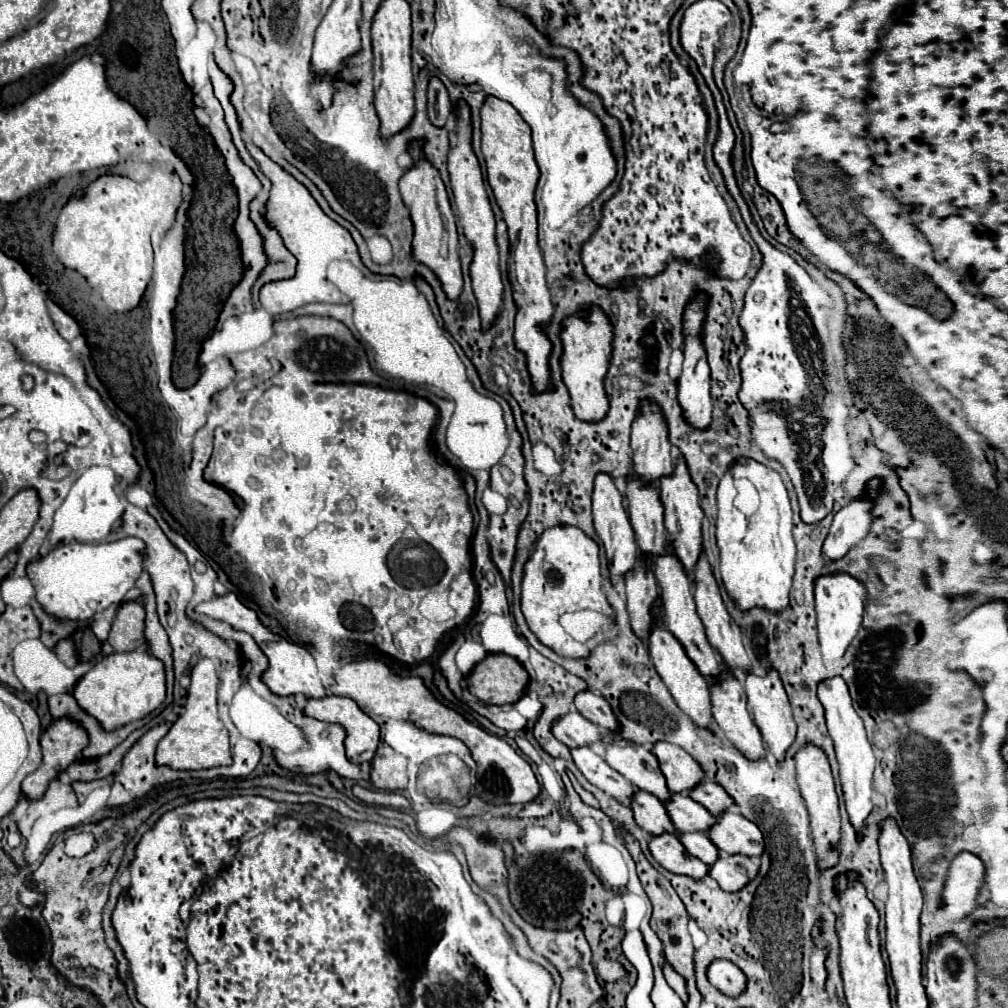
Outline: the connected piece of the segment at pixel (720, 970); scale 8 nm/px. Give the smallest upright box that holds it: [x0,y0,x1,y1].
[708,959,746,997]

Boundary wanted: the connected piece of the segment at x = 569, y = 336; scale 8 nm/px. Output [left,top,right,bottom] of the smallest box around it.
[560,305,614,423]

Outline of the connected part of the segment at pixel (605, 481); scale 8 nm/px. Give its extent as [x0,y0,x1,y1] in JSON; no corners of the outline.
[592,473,638,583]

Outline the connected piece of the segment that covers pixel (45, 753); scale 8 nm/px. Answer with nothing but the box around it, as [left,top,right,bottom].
[22,717,88,799]

